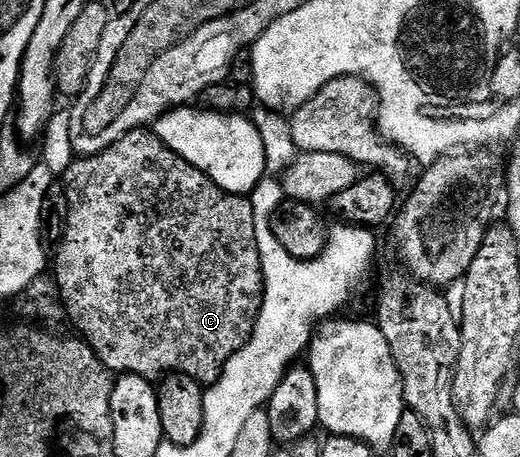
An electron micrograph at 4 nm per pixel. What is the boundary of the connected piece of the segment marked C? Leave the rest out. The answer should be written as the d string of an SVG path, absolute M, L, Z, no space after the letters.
M135 128L98 154L73 159L62 175L62 183L68 199L68 225L64 240L54 252L54 281L67 319L76 323L77 330L81 332L77 333L84 343L91 346L96 357L113 374L160 378L165 374L181 372L202 386L214 383L222 374L228 359L242 350L242 346L246 346L252 337L264 301L264 267L260 261L262 249L256 241L256 212L248 201L251 199L247 195L235 196L232 192L224 192L209 176L202 174L202 170L190 166L190 162L174 154L170 146L158 139L155 131L144 128Z

